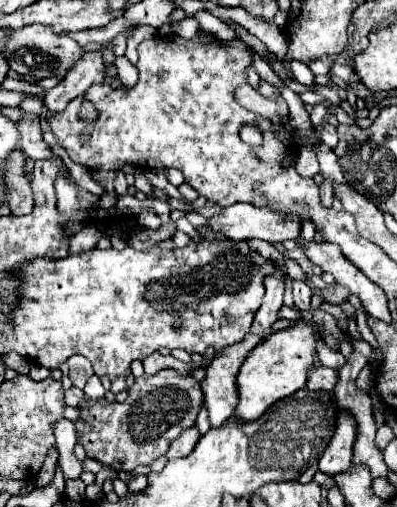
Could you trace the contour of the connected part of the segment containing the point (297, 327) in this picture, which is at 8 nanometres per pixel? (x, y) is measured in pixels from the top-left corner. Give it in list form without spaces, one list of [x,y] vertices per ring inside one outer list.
[[[301,320],[293,322],[291,328],[269,334],[239,368],[237,376],[237,390],[239,390],[239,404],[235,408],[235,416],[245,422],[257,420],[271,404],[277,400],[291,396],[293,392],[301,390],[305,386],[309,366],[317,362],[317,350],[315,350],[315,336],[317,324],[303,324]]]

